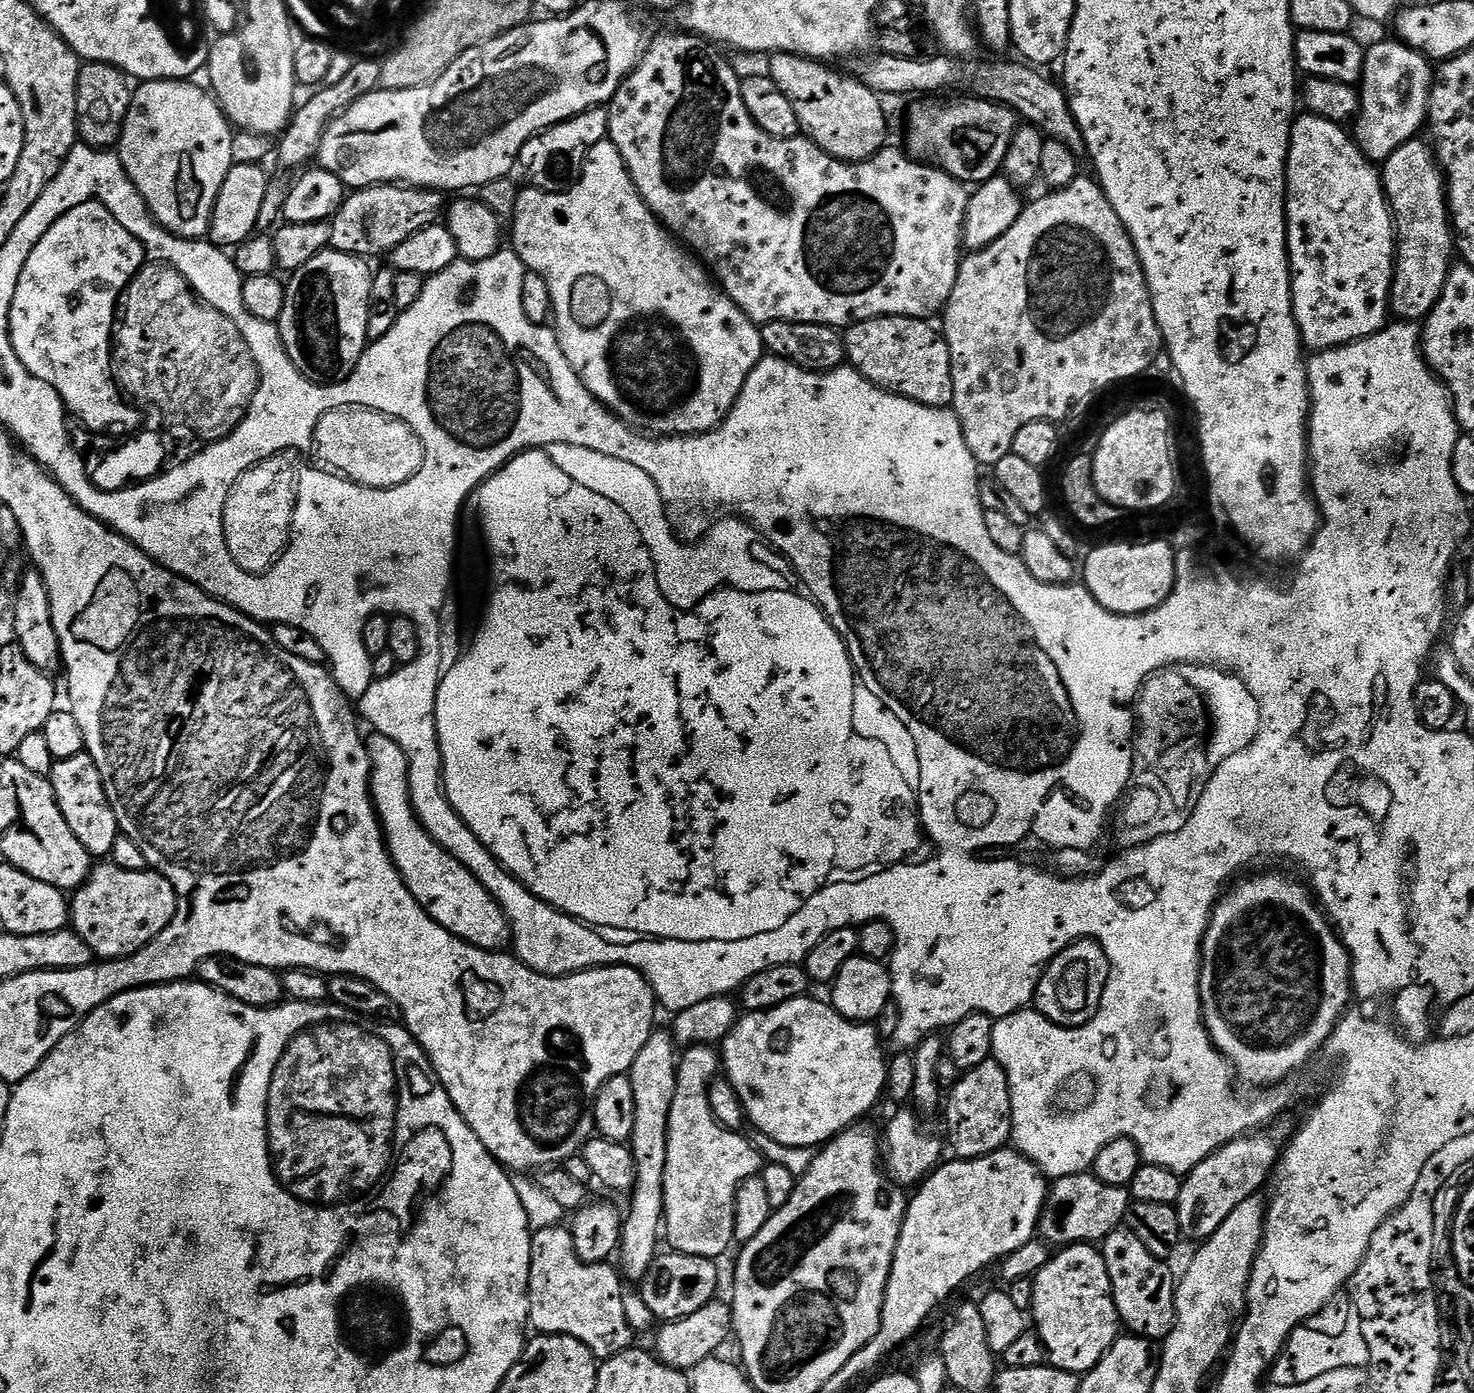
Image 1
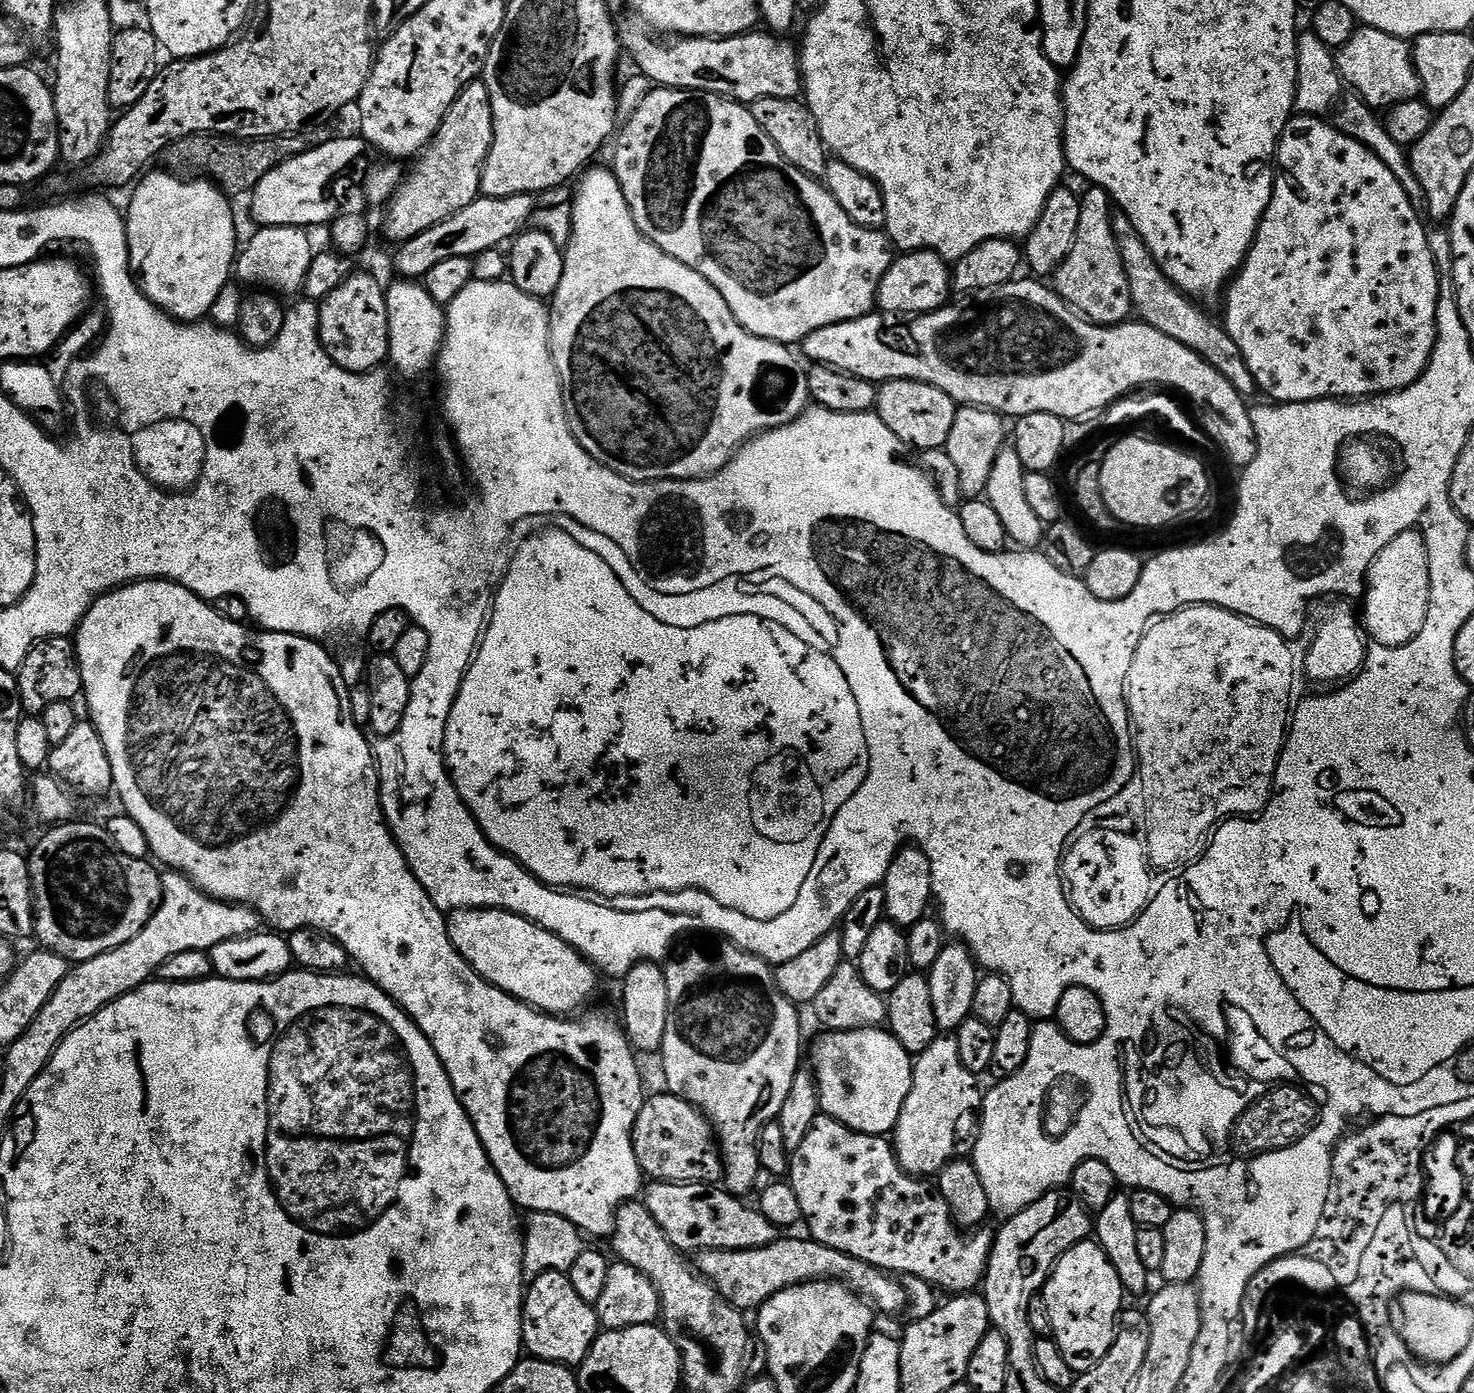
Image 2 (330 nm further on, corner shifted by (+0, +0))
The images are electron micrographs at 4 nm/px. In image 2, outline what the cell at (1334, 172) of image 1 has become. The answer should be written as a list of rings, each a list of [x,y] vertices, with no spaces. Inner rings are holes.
[[[1303,114],[1293,115],[1284,127],[1284,133],[1280,136],[1280,142],[1274,157],[1275,163],[1278,165],[1278,171],[1274,176],[1274,187],[1272,189],[1272,201],[1266,210],[1266,214],[1262,218],[1262,222],[1256,231],[1256,237],[1252,243],[1252,249],[1248,252],[1248,256],[1244,259],[1244,265],[1236,273],[1234,279],[1229,283],[1226,289],[1224,300],[1224,320],[1223,327],[1227,328],[1228,336],[1234,338],[1234,342],[1238,346],[1238,350],[1242,354],[1242,358],[1246,362],[1246,366],[1250,370],[1250,374],[1256,379],[1256,387],[1262,393],[1265,392],[1269,401],[1278,404],[1297,404],[1298,402],[1310,402],[1311,400],[1330,400],[1333,398],[1371,398],[1373,396],[1385,396],[1387,392],[1401,392],[1406,386],[1410,386],[1418,379],[1426,370],[1426,366],[1432,357],[1432,351],[1436,345],[1436,315],[1438,314],[1438,298],[1440,297],[1440,279],[1438,278],[1438,270],[1434,262],[1434,254],[1428,245],[1428,228],[1423,224],[1421,213],[1414,210],[1414,206],[1410,202],[1410,198],[1406,194],[1406,190],[1402,190],[1402,186],[1398,182],[1398,178],[1394,178],[1394,174],[1390,174],[1390,166],[1386,166],[1386,162],[1382,162],[1382,158],[1378,158],[1366,146],[1362,146],[1362,142],[1358,142],[1354,138],[1350,138],[1346,134],[1339,132],[1334,126],[1330,126],[1325,120],[1319,120],[1317,116],[1305,116]]]

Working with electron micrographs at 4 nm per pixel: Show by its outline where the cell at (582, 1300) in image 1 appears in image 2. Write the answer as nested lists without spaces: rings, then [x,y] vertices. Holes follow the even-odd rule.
[[[547,1272],[527,1285],[524,1298],[524,1348],[529,1357],[555,1364],[579,1366],[600,1335],[593,1305],[582,1302],[567,1272]]]

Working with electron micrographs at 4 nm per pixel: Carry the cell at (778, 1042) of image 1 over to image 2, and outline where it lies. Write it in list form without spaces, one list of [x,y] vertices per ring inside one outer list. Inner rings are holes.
[[[883,1027],[863,1028],[849,1032],[825,1031],[812,1044],[811,1071],[816,1073],[816,1087],[820,1094],[821,1113],[829,1120],[842,1122],[856,1132],[871,1136],[887,1137],[895,1129],[898,1118],[902,1114],[902,1106],[906,1102],[906,1094],[910,1094],[912,1085],[913,1057],[894,1038],[891,1032]]]

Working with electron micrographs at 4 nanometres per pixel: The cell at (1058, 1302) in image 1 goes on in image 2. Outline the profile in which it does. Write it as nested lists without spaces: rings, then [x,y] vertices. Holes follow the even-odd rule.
[[[1095,1242],[1074,1245],[1053,1266],[1052,1273],[1044,1283],[1042,1295],[1046,1302],[1046,1310],[1050,1314],[1052,1336],[1062,1350],[1062,1358],[1066,1358],[1066,1366],[1070,1366],[1070,1370],[1077,1374],[1089,1372],[1091,1368],[1098,1366],[1098,1362],[1102,1362],[1102,1358],[1106,1358],[1106,1354],[1111,1350],[1112,1344],[1116,1340],[1118,1321],[1120,1313],[1125,1307],[1124,1299],[1126,1299],[1124,1287],[1118,1278],[1118,1270],[1114,1270],[1110,1258],[1106,1258],[1100,1245]]]

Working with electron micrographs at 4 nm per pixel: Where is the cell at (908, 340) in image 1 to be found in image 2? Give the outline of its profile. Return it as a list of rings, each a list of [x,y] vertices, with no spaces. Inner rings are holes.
[[[885,380],[879,385],[874,411],[905,446],[923,450],[947,445],[957,407],[956,401],[938,390],[938,386],[917,380]]]

